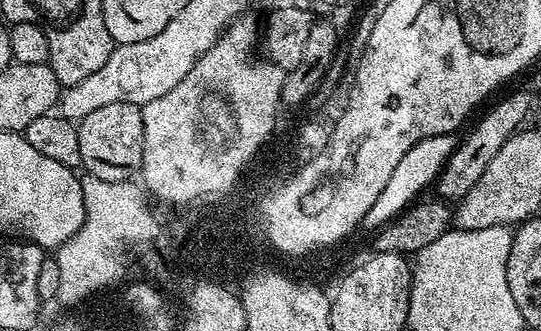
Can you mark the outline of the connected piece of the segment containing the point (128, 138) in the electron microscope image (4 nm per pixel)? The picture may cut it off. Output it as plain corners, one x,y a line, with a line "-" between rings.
111,103
91,111
82,121
76,122
79,135
79,155
81,156
80,168
88,176
95,179
108,181
128,181
136,178
141,172
143,163
143,115
141,106
135,103

